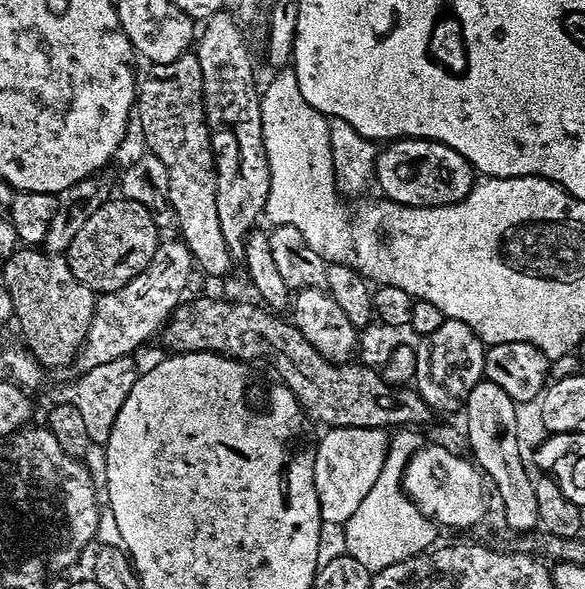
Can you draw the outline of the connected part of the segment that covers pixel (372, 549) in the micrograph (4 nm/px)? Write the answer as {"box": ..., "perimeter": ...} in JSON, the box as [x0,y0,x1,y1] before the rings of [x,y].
{"box":[344,440,439,572],"perimeter":[[[398,440],[391,441],[384,466],[380,468],[380,476],[376,476],[376,484],[372,484],[360,508],[356,508],[356,512],[352,512],[352,516],[344,524],[345,553],[360,560],[360,564],[364,564],[364,568],[371,572],[383,570],[392,564],[400,564],[400,560],[408,560],[417,554],[425,554],[439,541],[438,523],[431,518],[425,518],[420,508],[416,508],[416,504],[402,491],[402,477],[410,456],[411,451],[405,450]]]}

